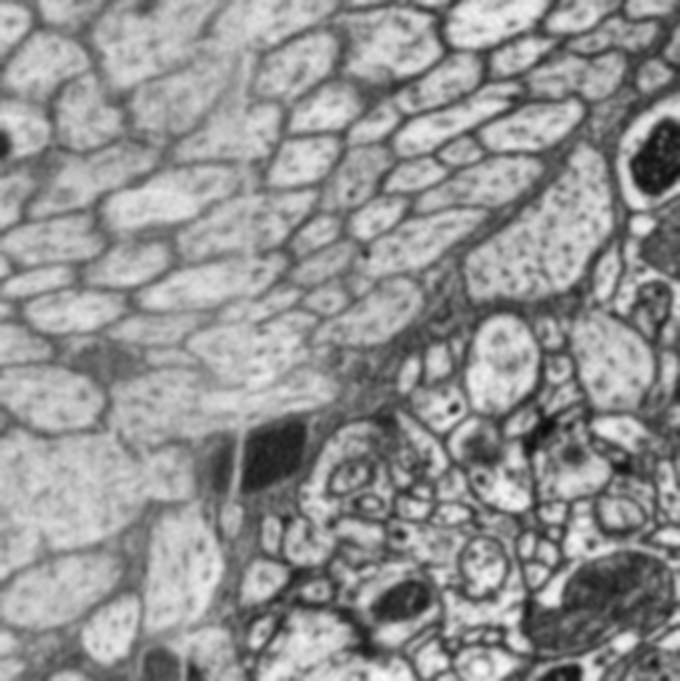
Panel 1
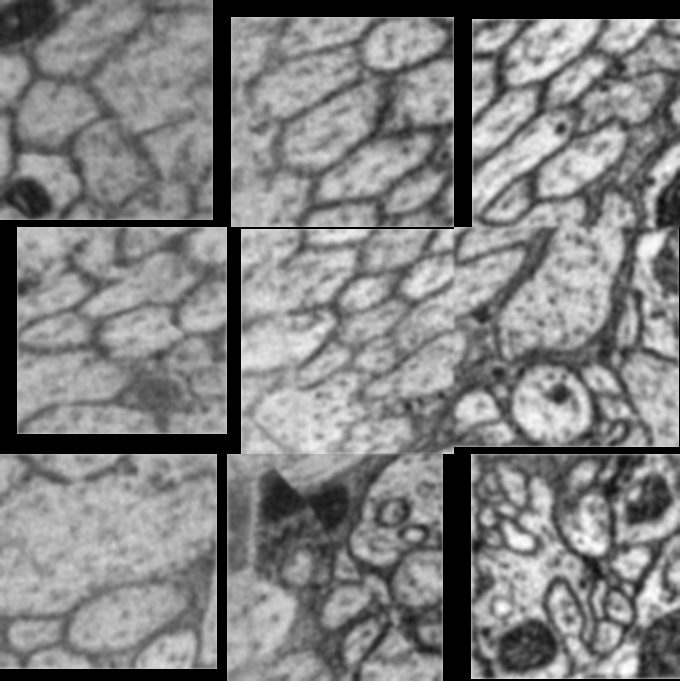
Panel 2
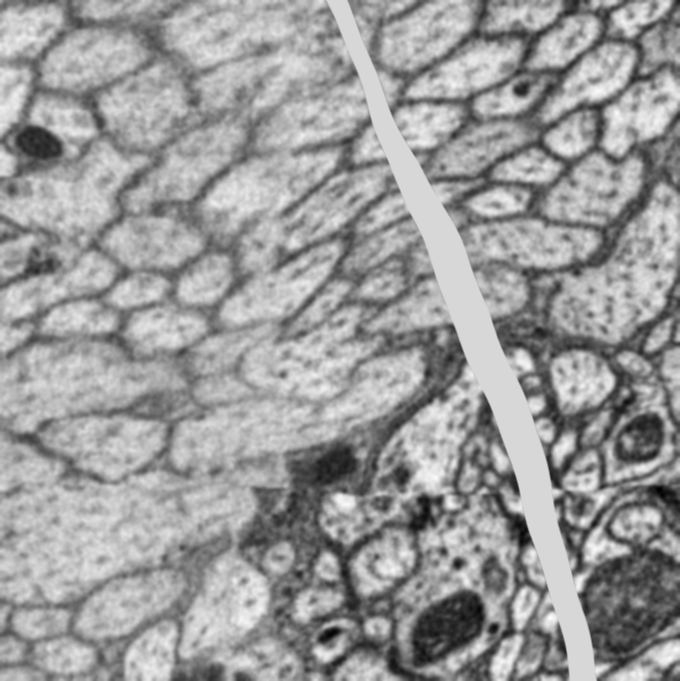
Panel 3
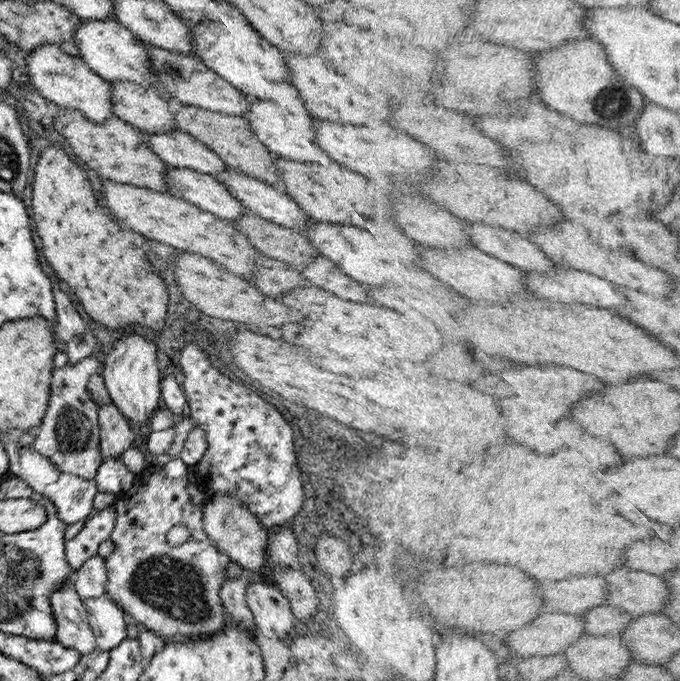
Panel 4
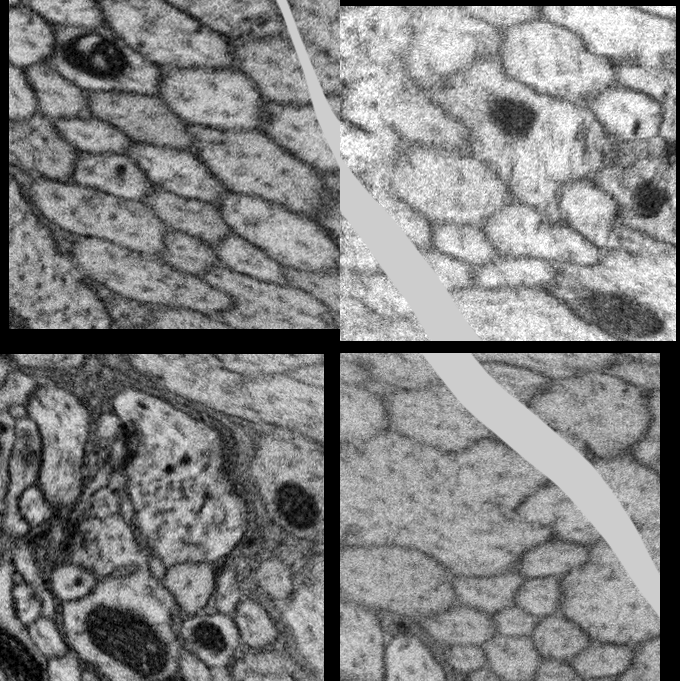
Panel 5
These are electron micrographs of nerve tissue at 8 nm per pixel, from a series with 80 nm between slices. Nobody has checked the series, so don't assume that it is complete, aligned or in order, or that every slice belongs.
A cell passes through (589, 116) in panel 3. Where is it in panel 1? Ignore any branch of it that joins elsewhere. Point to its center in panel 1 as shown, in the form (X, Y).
(462, 152)

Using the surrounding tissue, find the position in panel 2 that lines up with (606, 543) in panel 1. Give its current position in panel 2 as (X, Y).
(676, 593)

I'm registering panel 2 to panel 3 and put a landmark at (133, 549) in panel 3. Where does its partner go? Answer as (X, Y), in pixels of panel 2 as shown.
(144, 554)

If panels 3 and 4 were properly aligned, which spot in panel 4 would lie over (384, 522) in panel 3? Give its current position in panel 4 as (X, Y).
(242, 483)

